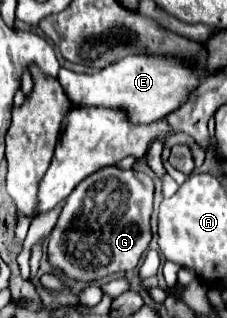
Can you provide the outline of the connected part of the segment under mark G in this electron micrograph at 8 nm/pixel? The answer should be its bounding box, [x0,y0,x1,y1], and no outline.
[50,169,152,281]

